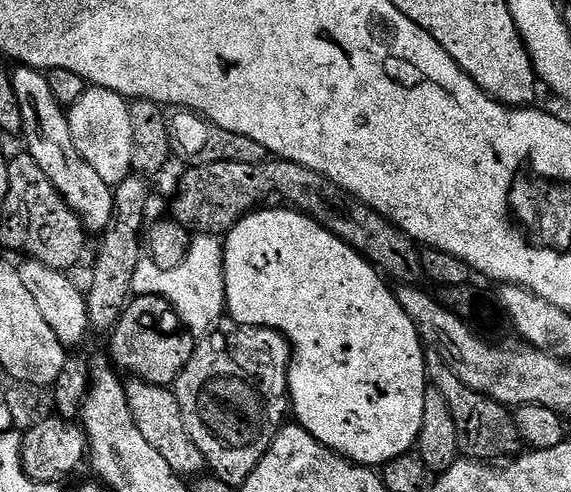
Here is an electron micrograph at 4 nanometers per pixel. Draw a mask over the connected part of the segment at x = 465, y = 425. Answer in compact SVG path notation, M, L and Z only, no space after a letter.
M428 351L426 358L430 387L441 390L445 403L449 405L449 410L453 413L460 453L466 459L484 462L503 462L520 455L524 443L517 430L517 422L512 409L506 404L465 386L465 382L461 382L461 378L457 378L457 374L453 374L453 370L445 366L445 358L441 358L441 354Z

